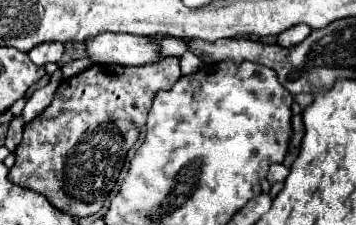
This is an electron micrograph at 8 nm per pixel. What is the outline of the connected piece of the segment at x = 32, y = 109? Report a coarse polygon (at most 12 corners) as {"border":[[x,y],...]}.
{"border":[[54,71],[46,87],[32,93],[22,117],[30,123],[50,105],[62,81],[62,71]]}

